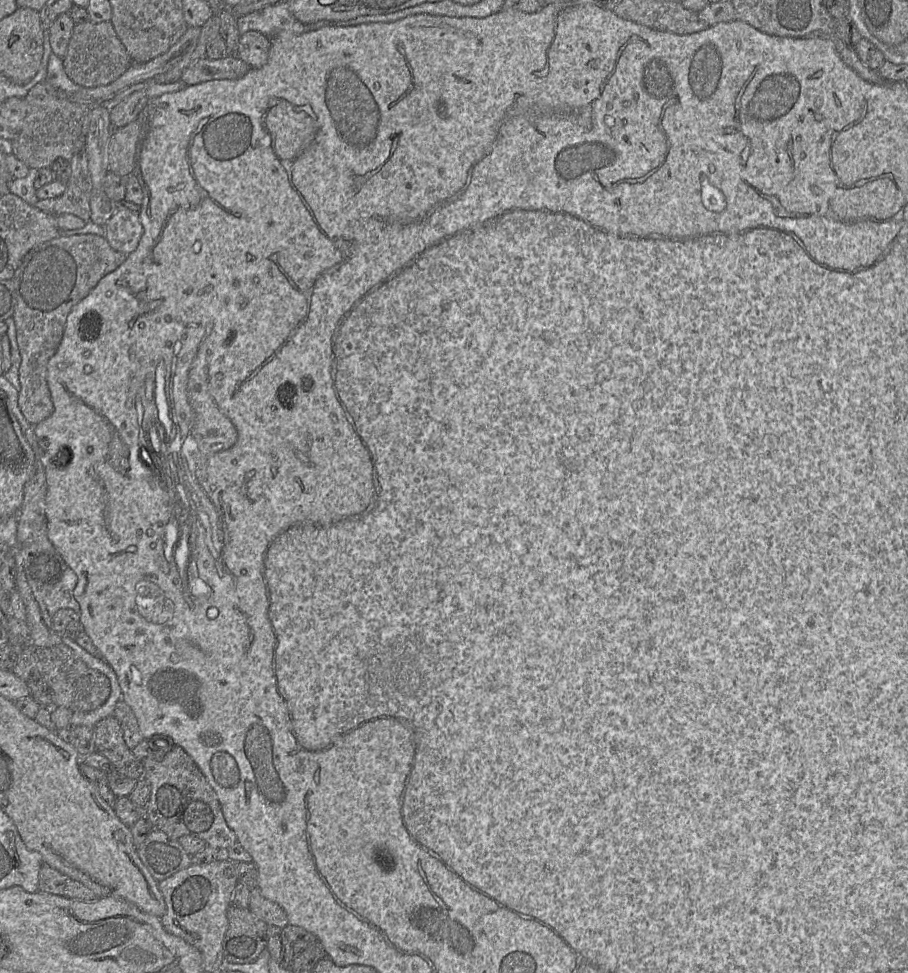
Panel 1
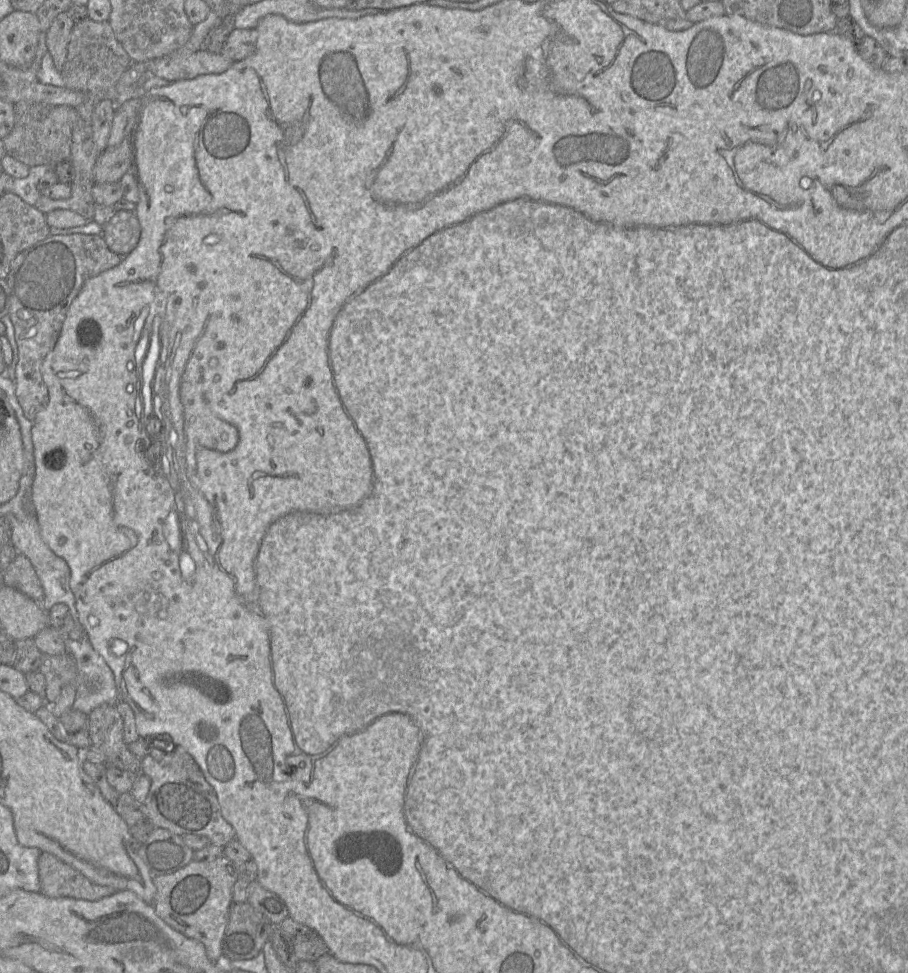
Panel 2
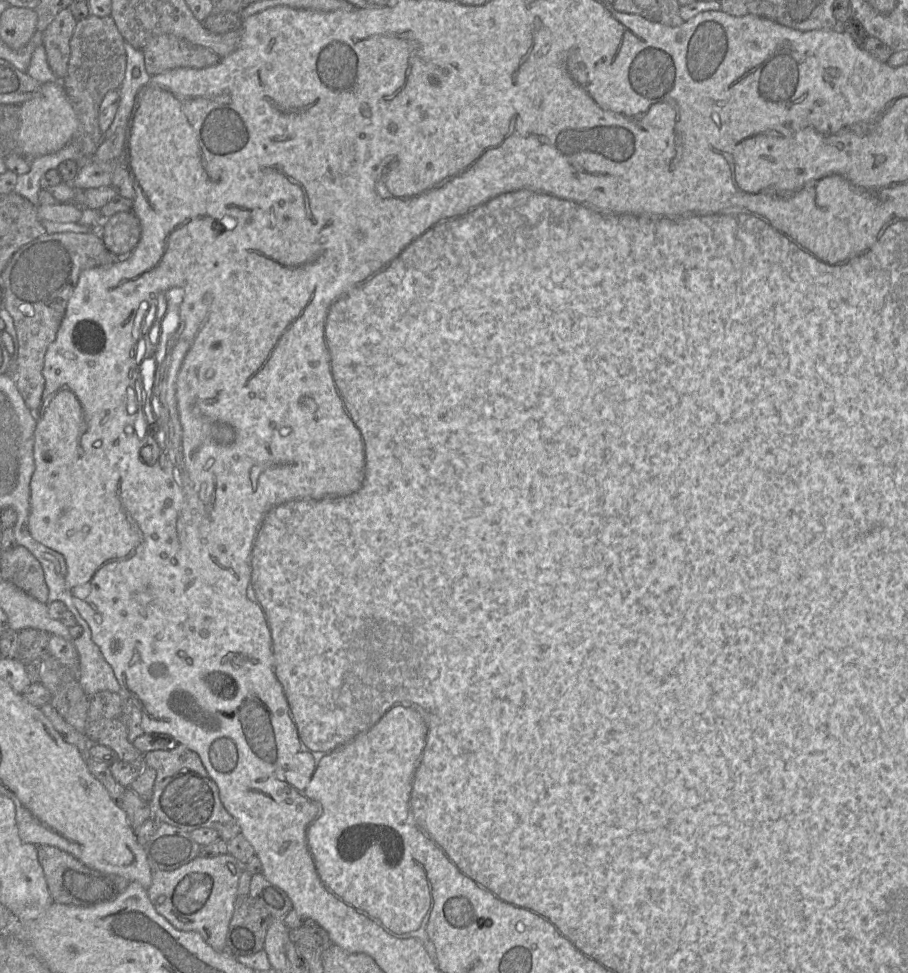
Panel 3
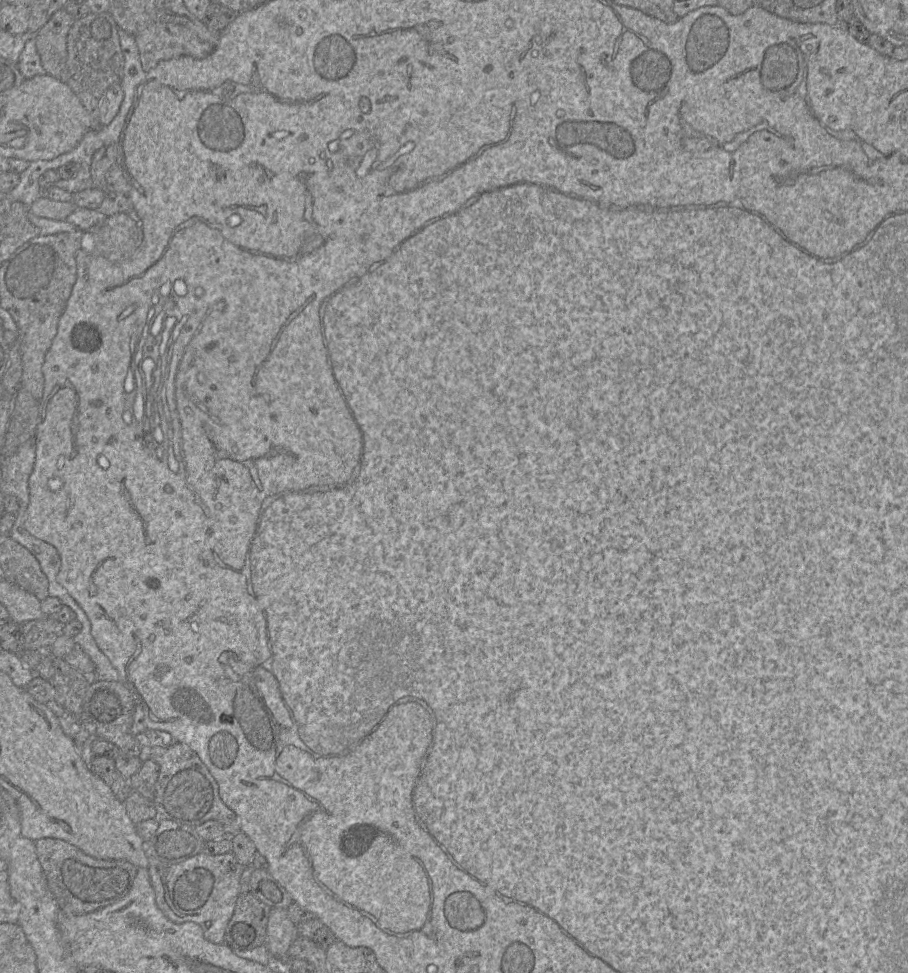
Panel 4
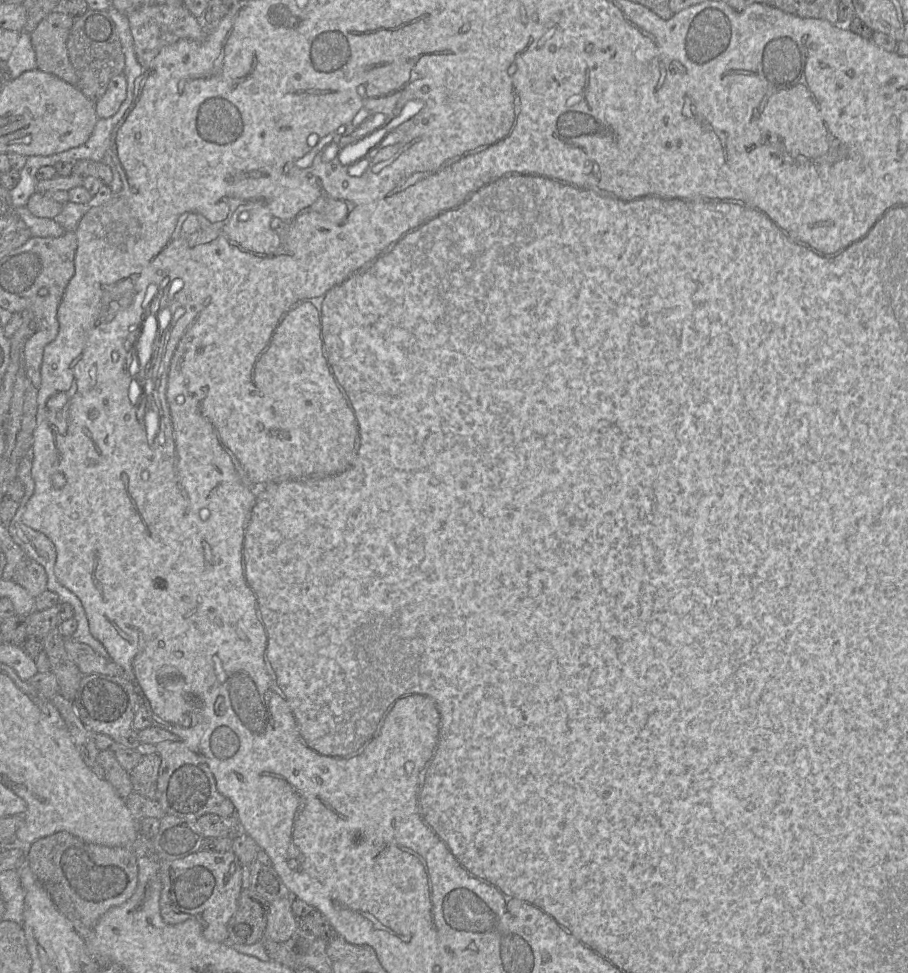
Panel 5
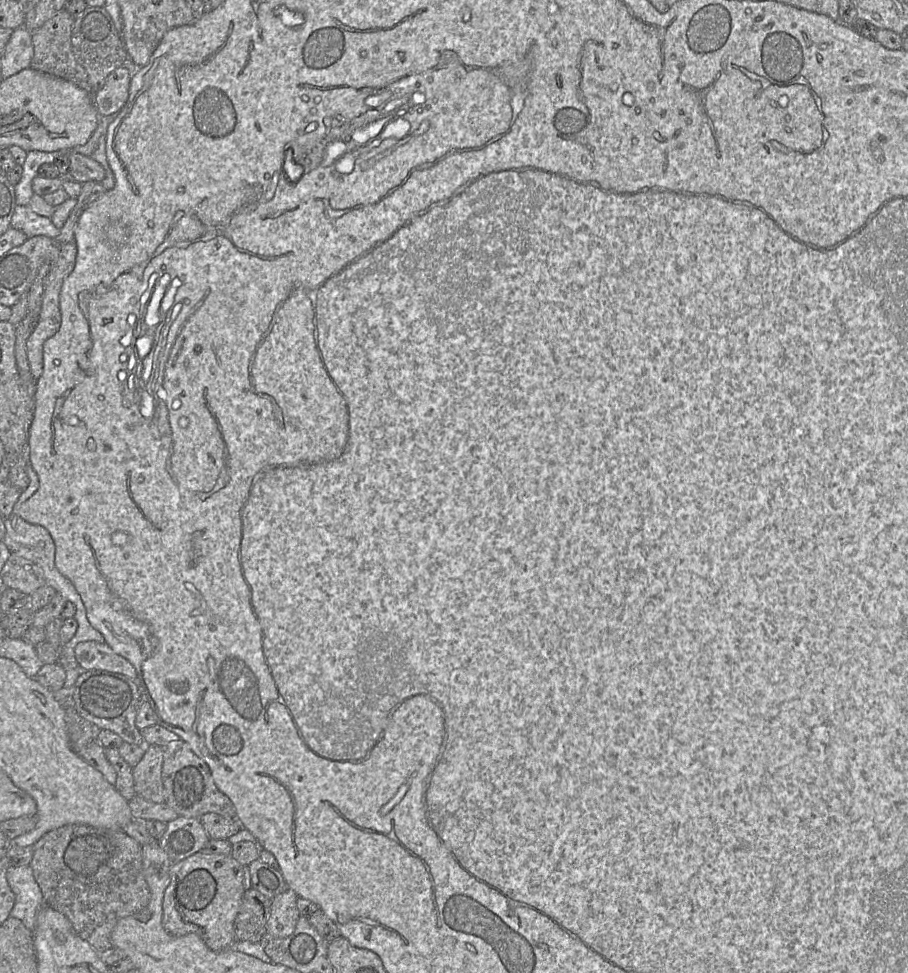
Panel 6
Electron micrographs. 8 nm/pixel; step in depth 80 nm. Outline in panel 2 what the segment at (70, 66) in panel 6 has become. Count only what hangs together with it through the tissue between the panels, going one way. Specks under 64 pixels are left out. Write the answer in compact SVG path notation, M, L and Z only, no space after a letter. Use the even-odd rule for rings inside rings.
M67 12L60 13L53 20L46 33L46 47L58 71L62 71L67 58L67 49L74 22Z

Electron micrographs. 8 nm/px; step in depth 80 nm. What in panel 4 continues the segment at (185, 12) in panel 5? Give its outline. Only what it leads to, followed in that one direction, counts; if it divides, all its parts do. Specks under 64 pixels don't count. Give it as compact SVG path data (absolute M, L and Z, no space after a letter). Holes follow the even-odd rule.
M171 22L151 23L134 38L146 73L161 61L181 56L204 59L214 49L187 27Z

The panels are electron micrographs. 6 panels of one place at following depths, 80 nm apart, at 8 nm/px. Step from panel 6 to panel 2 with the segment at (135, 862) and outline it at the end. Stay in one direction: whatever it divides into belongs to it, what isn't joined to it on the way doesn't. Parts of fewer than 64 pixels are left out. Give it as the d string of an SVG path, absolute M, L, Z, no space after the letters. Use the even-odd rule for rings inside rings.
M42 851L39 860L40 892L51 898L97 901L116 890L90 881L78 870L55 855Z

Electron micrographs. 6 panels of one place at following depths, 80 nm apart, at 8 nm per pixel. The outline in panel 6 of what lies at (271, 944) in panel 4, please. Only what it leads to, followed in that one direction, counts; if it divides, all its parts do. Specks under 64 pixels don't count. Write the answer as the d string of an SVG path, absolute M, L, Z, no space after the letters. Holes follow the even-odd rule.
M290 888L271 899L271 908L266 932L276 938L290 936L300 917L297 908L298 895Z

